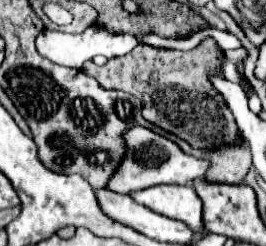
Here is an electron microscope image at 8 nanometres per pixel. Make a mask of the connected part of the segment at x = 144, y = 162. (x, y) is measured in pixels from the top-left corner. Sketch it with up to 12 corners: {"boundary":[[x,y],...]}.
{"boundary":[[139,125],[105,185],[115,193],[189,185],[209,169]]}

